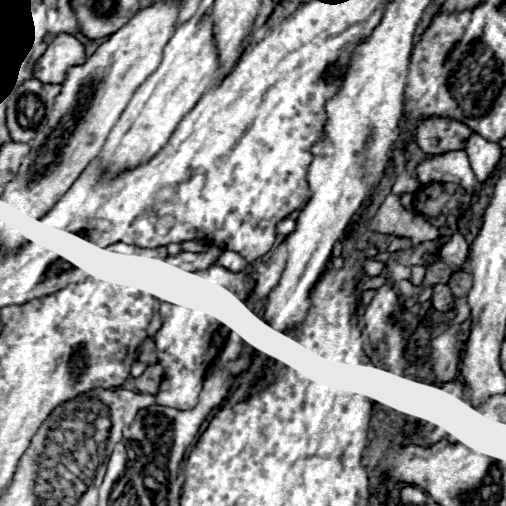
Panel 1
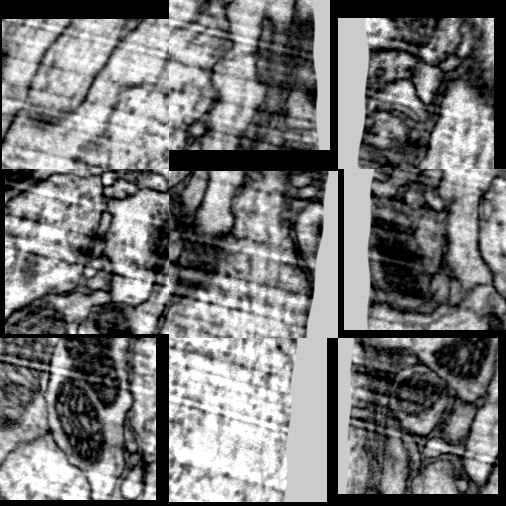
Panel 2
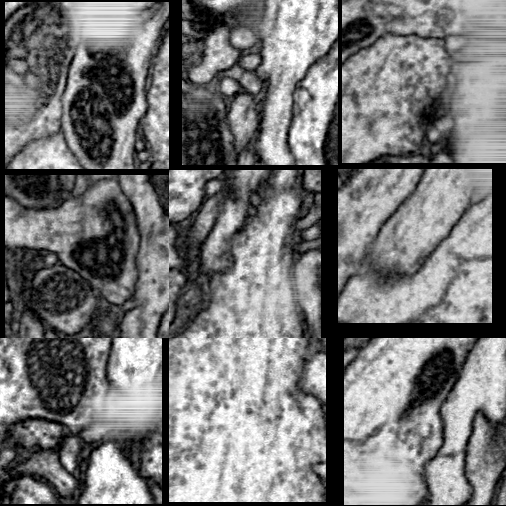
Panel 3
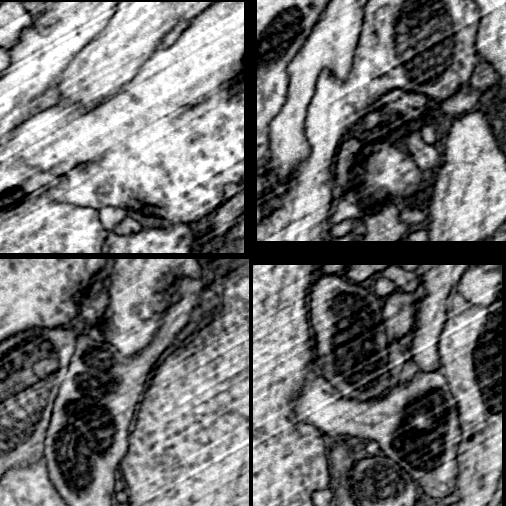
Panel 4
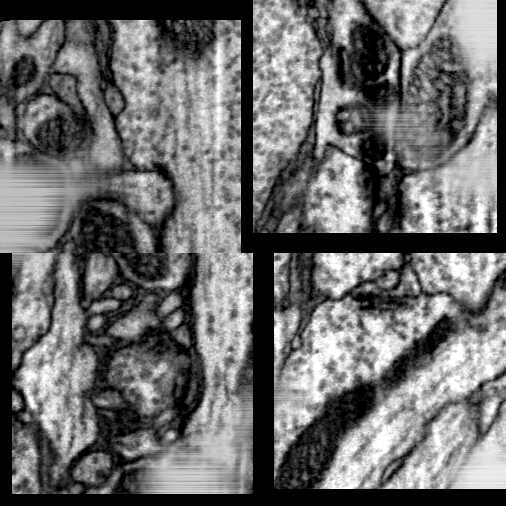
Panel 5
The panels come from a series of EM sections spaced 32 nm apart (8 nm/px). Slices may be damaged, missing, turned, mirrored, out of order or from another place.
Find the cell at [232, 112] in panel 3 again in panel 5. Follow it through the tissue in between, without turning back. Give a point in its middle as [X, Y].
[100, 271]

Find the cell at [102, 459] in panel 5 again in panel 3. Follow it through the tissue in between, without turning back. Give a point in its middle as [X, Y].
[92, 434]

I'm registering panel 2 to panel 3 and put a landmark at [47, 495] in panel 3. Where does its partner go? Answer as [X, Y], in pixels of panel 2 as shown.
[402, 128]

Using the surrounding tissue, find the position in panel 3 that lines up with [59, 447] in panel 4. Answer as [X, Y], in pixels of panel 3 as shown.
[77, 113]

